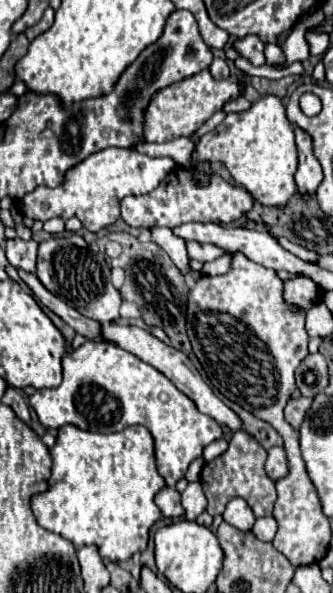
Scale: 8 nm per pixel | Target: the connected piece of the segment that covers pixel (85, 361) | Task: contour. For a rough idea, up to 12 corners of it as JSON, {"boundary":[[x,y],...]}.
{"boundary":[[86,340],[58,388],[28,398],[40,424],[142,424],[168,486],[222,438],[162,372]]}

